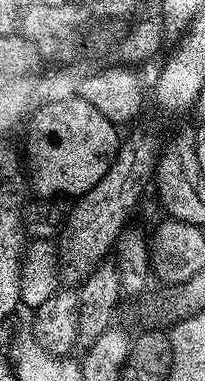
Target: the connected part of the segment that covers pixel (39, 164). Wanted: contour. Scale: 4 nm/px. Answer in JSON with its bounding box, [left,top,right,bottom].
[27,98,121,197]

